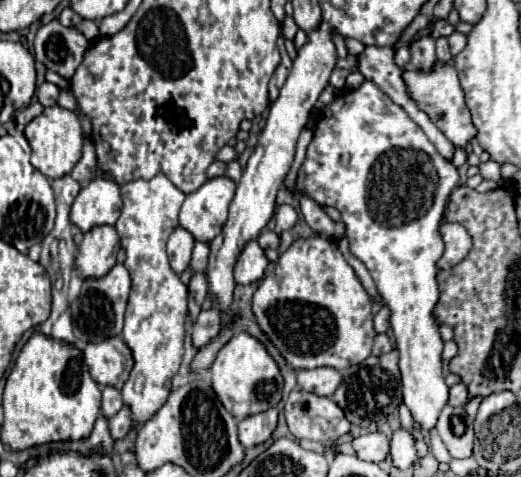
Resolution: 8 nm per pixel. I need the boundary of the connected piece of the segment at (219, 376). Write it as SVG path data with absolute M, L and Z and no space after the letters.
M236 333L218 353L212 365L212 389L216 391L220 403L242 421L250 415L262 413L270 407L276 407L282 399L282 375L274 359L266 353L262 343L258 343L248 333Z

